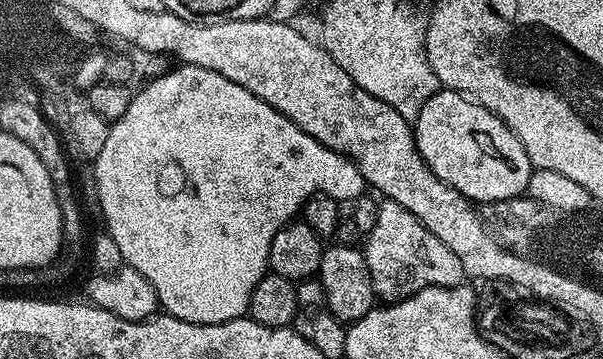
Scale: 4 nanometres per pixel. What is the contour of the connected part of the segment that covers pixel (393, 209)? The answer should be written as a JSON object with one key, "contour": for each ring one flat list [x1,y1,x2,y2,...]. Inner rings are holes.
{"contour":[[388,200,377,207,375,228,364,239,363,253,367,260,367,268,371,272,371,284,374,295,382,303,402,302,432,286,462,285,465,273,463,264,459,264,459,256,439,240,420,222,407,208]]}

